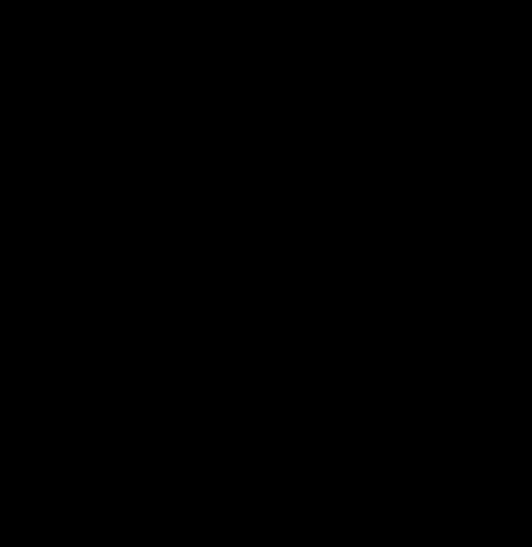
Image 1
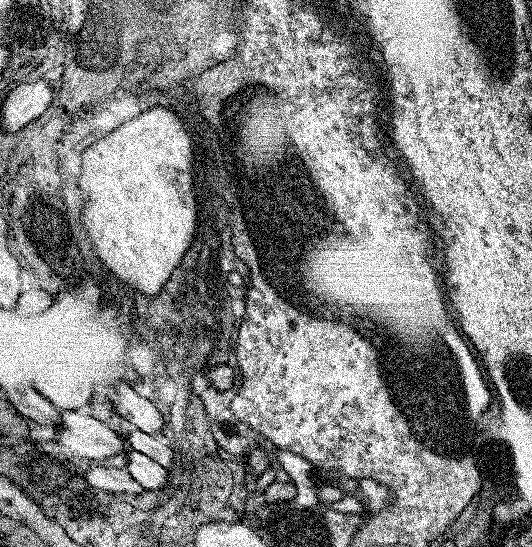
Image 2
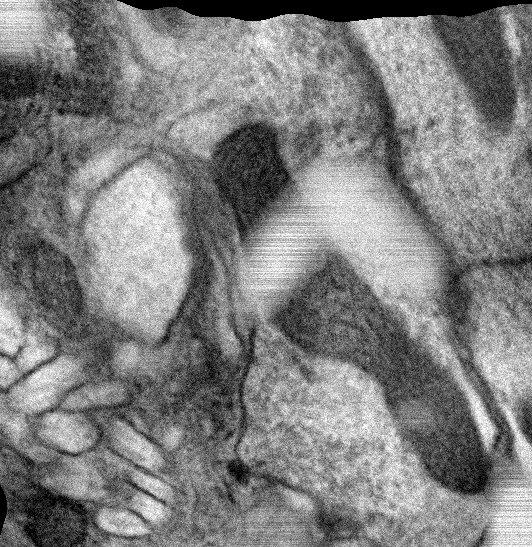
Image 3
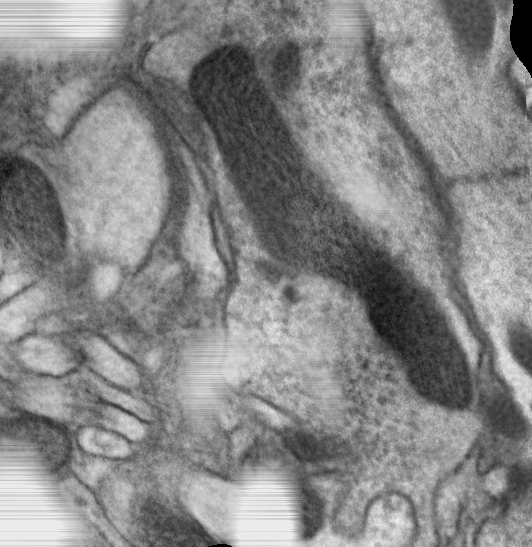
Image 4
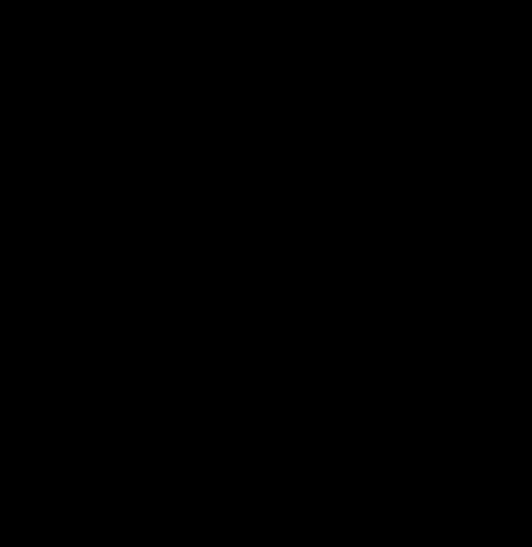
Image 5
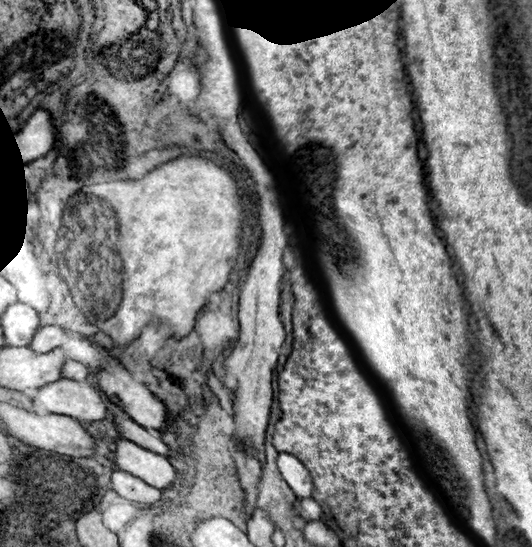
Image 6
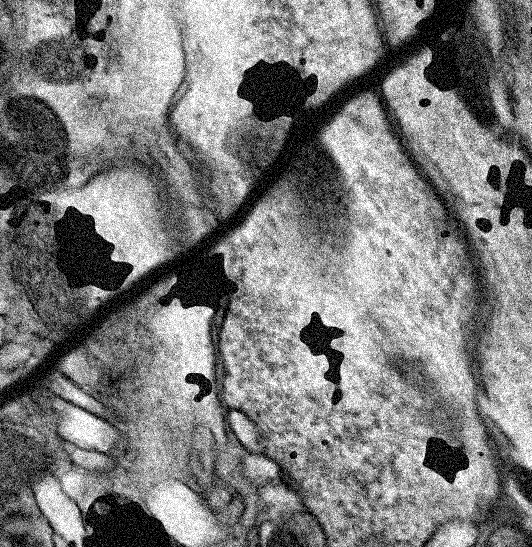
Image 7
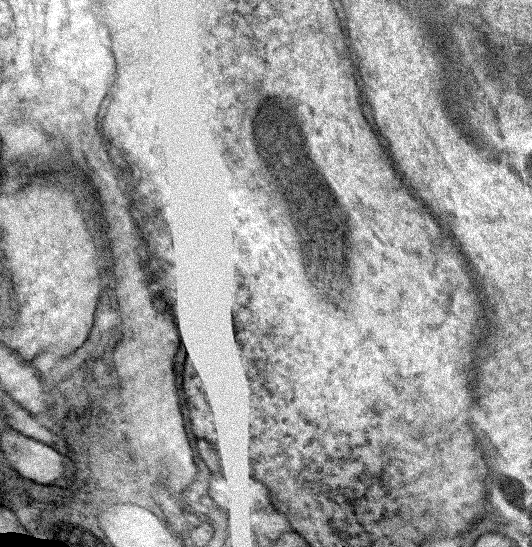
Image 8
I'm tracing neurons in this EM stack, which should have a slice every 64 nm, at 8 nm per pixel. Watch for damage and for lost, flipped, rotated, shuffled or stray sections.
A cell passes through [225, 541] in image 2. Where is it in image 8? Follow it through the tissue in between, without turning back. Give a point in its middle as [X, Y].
[142, 540]

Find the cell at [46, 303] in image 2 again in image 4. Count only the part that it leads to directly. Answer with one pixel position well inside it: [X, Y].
[8, 286]

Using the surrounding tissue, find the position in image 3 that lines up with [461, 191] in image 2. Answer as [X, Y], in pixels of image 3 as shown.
[464, 224]

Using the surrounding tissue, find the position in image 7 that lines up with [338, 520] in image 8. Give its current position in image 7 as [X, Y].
[349, 503]

